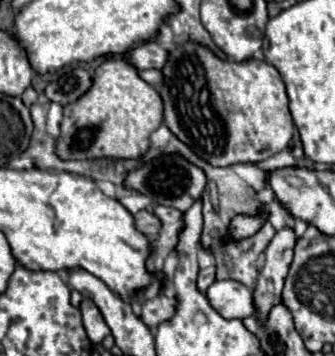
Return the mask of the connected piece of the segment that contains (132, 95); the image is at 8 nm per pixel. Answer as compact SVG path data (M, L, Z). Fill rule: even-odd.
M104 58L94 70L92 86L76 102L64 106L56 154L64 160L138 158L150 146L150 134L162 124L160 94L140 78L138 70L120 58Z

